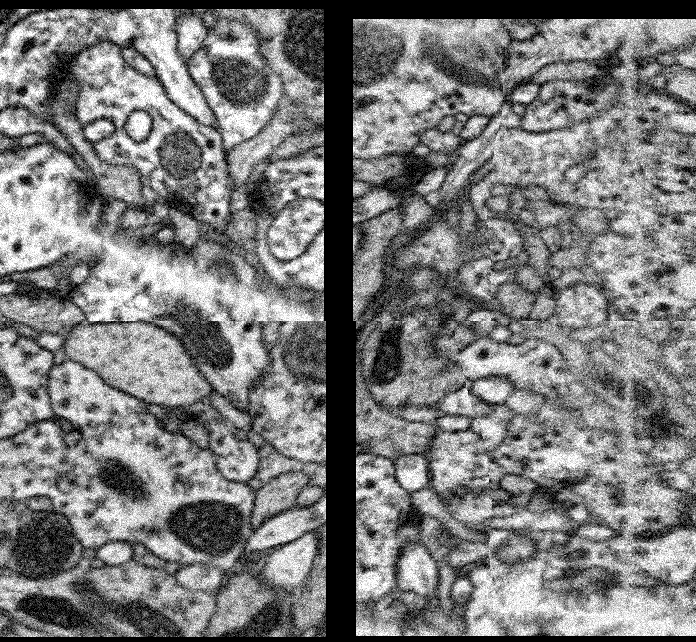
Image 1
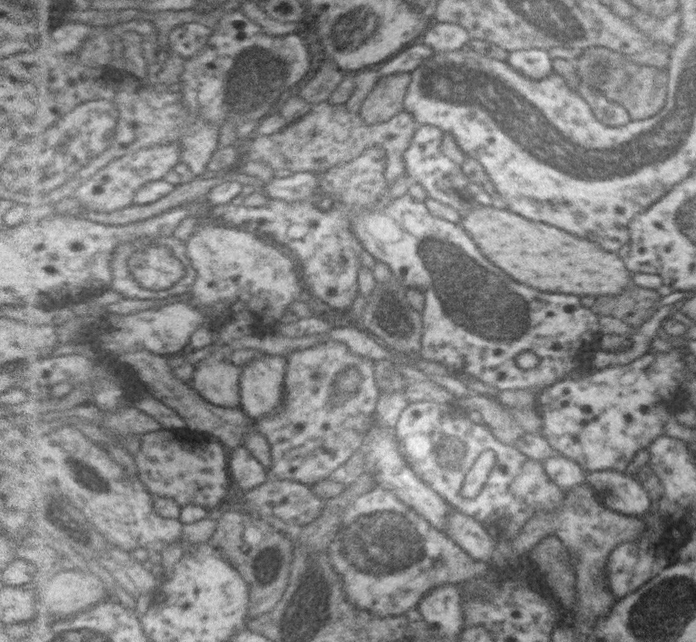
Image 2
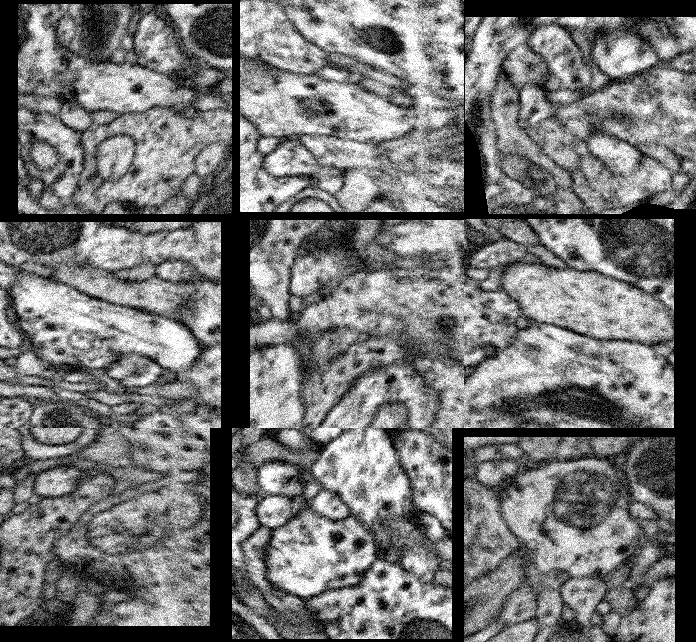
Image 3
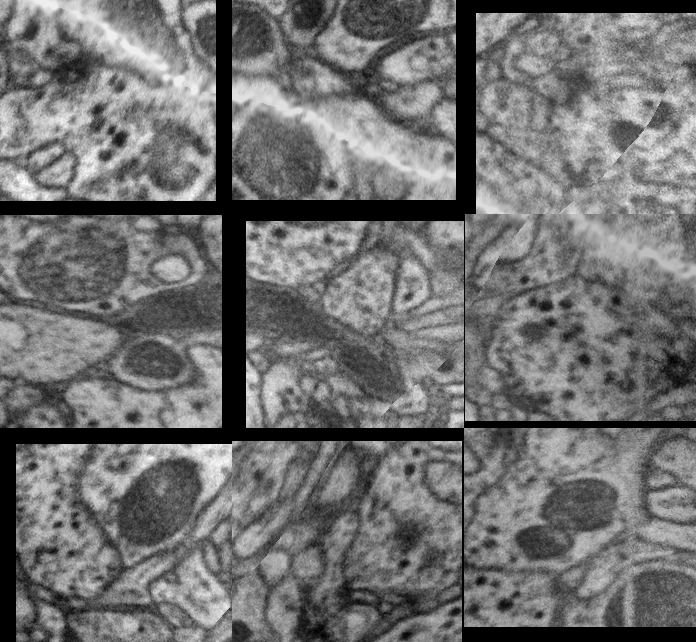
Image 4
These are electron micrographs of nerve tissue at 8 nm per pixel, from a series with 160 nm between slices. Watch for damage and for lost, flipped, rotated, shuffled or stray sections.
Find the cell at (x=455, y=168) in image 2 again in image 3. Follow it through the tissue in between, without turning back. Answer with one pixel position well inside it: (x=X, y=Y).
(x=64, y=178)

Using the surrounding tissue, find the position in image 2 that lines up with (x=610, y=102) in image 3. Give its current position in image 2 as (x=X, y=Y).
(x=549, y=33)

